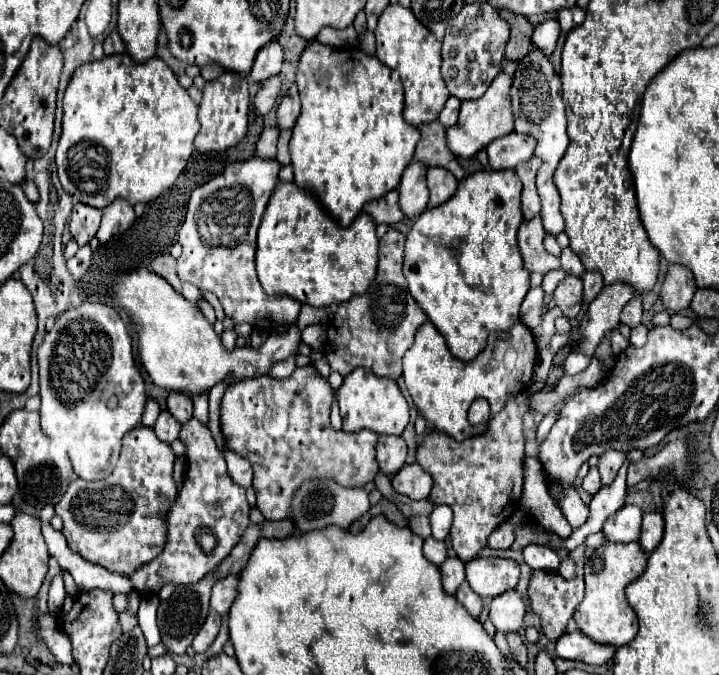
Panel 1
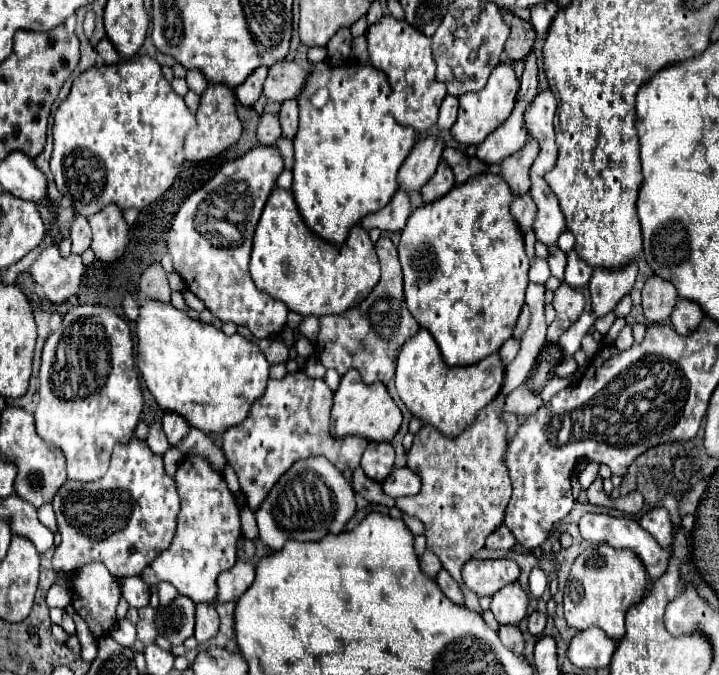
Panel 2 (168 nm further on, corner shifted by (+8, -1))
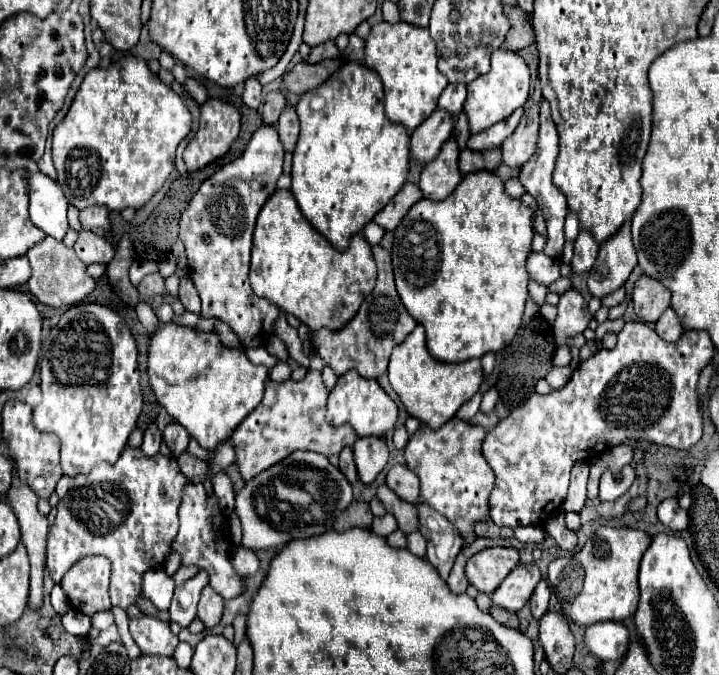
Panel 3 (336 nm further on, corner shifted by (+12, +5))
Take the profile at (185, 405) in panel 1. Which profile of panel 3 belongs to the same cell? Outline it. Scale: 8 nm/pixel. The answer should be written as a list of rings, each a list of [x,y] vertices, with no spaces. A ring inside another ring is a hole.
[[[174,422],[174,424],[166,426],[166,430],[164,430],[164,442],[170,448],[172,456],[180,456],[182,452],[186,452],[186,446],[188,446],[190,438],[188,438],[188,432]]]

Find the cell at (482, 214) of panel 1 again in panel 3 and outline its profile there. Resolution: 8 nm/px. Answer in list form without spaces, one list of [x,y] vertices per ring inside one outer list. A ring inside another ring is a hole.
[[[482,170],[464,176],[456,190],[440,202],[422,198],[398,224],[392,248],[396,288],[406,310],[424,326],[426,344],[434,358],[466,362],[468,358],[498,352],[514,340],[528,300],[530,276],[526,272],[526,258],[532,252],[532,218],[532,208],[520,198],[510,198],[504,192],[504,182],[494,172]]]

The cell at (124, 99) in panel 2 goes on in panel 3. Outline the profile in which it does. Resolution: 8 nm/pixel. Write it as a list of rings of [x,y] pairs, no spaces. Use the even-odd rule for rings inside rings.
[[[126,55],[108,68],[94,68],[84,76],[66,118],[54,130],[52,158],[58,172],[56,182],[68,198],[68,204],[78,210],[92,206],[92,200],[116,212],[124,208],[138,210],[162,188],[174,170],[176,148],[188,136],[190,126],[192,116],[182,104],[182,98],[170,86],[162,84],[142,58]]]

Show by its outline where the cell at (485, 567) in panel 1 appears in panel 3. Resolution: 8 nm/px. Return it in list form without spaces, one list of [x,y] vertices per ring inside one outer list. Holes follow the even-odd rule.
[[[486,548],[468,560],[466,576],[478,592],[492,594],[518,564],[516,548]]]

